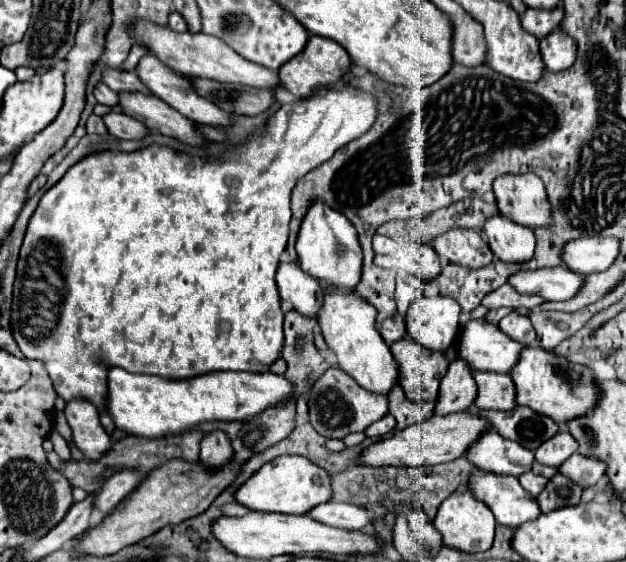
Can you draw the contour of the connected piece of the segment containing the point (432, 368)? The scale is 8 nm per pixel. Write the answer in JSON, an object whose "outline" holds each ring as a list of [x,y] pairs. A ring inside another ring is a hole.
{"outline":[[[404,337],[390,347],[400,365],[400,387],[412,401],[436,401],[442,377],[448,371],[450,359],[446,353],[430,351]]]}

